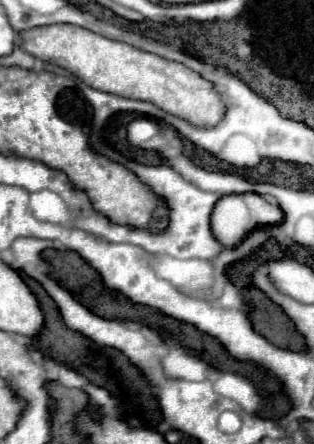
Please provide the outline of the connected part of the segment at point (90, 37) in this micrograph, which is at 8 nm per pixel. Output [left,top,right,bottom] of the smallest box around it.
[20,24,226,128]

